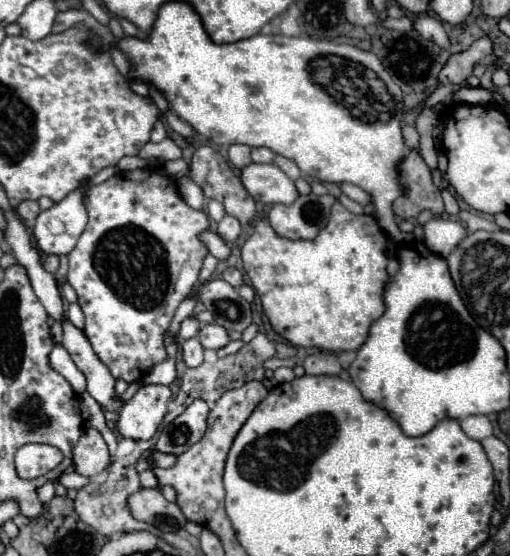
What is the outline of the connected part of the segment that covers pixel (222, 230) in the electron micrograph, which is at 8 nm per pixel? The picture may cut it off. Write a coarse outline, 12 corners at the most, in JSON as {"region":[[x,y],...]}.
{"region":[[225,215],[217,223],[223,241],[235,241],[241,225],[235,217]]}

